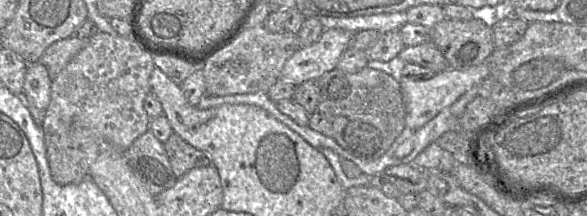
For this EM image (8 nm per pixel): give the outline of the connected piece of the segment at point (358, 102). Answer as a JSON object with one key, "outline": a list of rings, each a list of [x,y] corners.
{"outline":[[[364,67],[356,73],[334,68],[318,79],[320,102],[317,112],[333,126],[334,139],[350,155],[363,161],[383,156],[406,127],[401,85],[391,75]]]}

